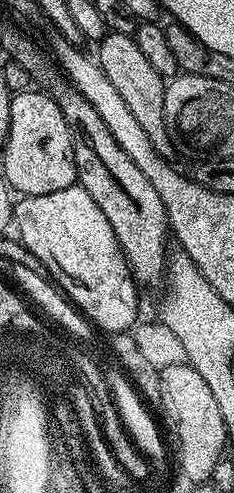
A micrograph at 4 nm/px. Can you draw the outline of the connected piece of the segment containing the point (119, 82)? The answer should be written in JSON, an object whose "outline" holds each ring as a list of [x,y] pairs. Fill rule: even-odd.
{"outline":[[[107,32],[106,38],[97,42],[96,49],[98,49],[96,60],[100,71],[104,71],[104,75],[108,75],[112,87],[116,87],[116,92],[124,99],[128,111],[132,111],[136,123],[140,123],[140,127],[144,127],[148,139],[152,139],[154,146],[167,161],[177,162],[180,154],[173,139],[170,138],[170,130],[166,128],[164,119],[166,81],[160,75],[160,71],[155,71],[152,63],[148,63],[148,58],[140,52],[140,47],[136,47],[131,34]]]}

